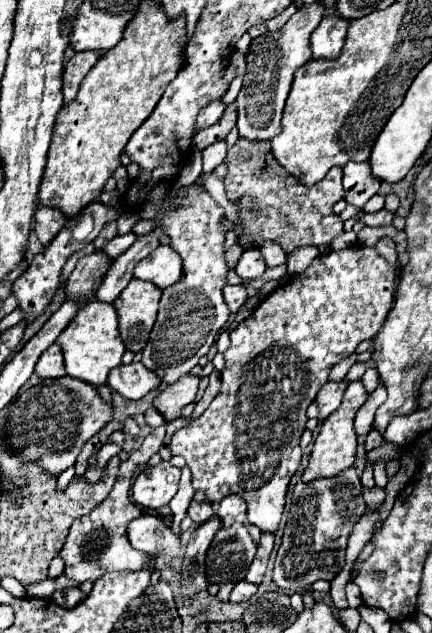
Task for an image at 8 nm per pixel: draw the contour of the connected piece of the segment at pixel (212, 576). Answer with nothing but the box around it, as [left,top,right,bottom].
[206,523,256,583]

